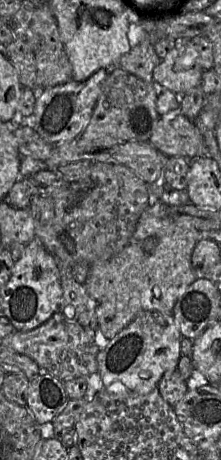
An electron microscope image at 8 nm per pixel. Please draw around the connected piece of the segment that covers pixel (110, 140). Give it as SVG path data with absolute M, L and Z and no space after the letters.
M115 66L102 84L101 93L86 128L77 138L80 148L111 148L127 141L148 142L160 117L156 110L156 89L153 83Z

